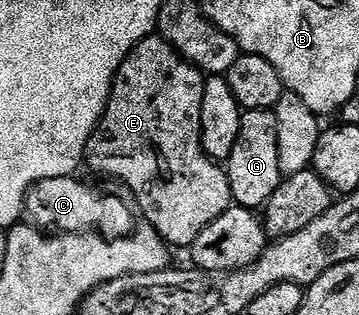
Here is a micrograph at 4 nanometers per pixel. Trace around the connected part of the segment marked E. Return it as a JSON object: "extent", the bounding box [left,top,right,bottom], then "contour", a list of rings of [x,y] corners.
{"extent":[85,35,233,249],"contour":[[[151,35],[125,57],[111,86],[105,113],[89,137],[85,152],[85,167],[124,183],[139,202],[138,214],[143,214],[152,229],[175,249],[190,248],[202,231],[233,205],[226,170],[210,159],[201,145],[201,97],[205,97],[204,72],[183,58],[162,35]]]}

